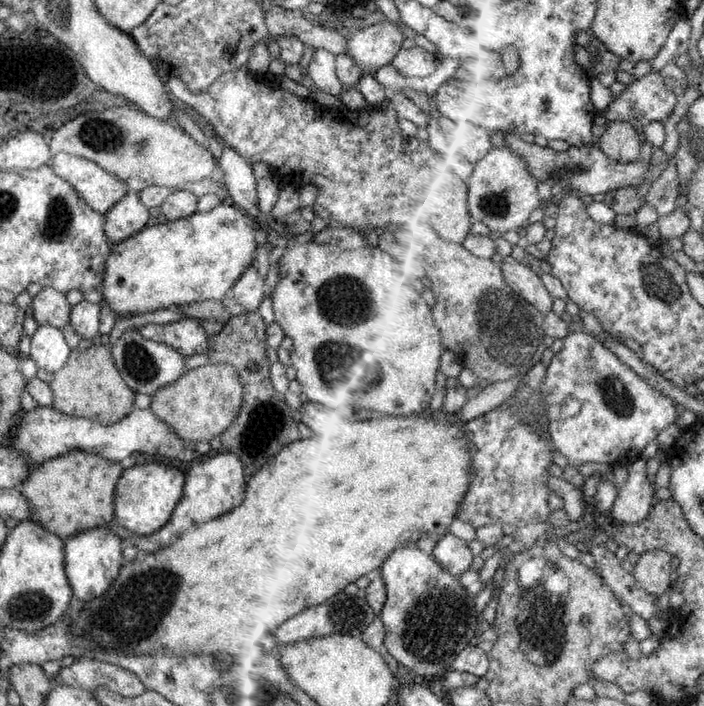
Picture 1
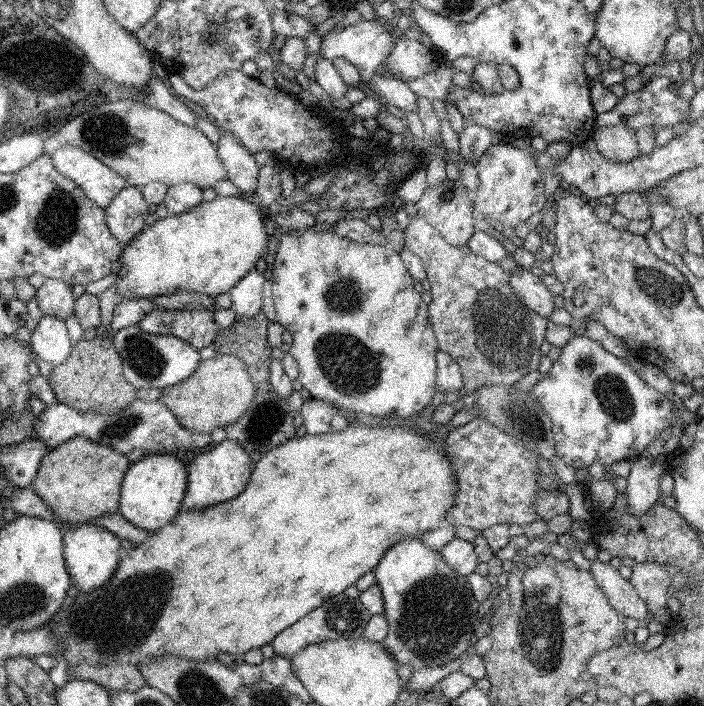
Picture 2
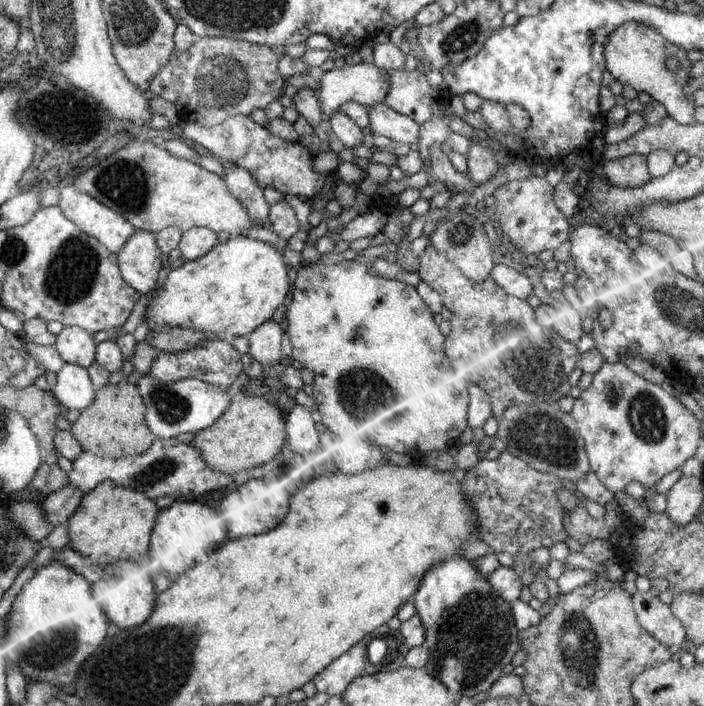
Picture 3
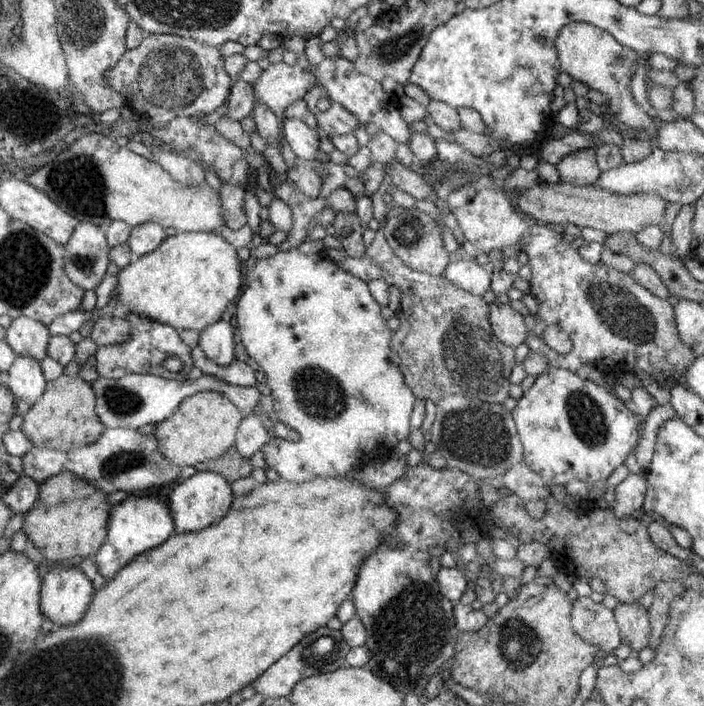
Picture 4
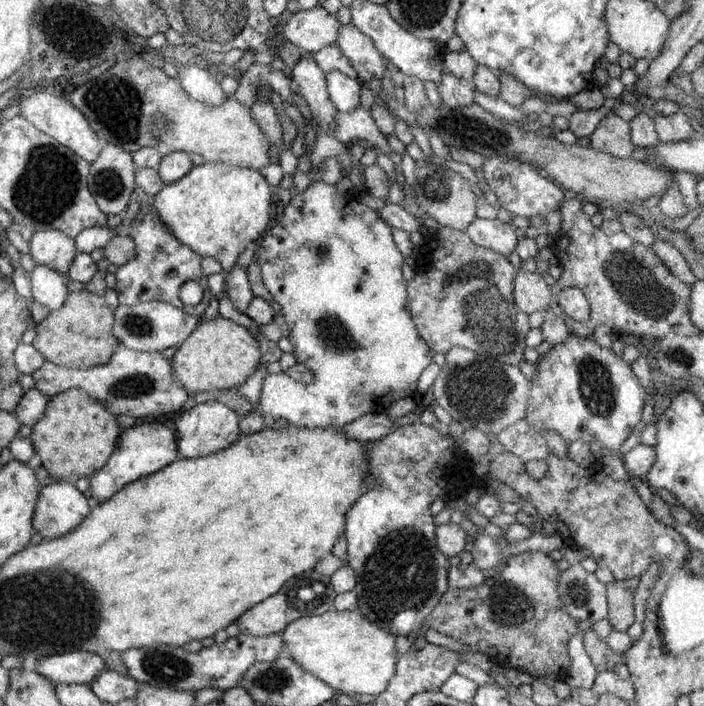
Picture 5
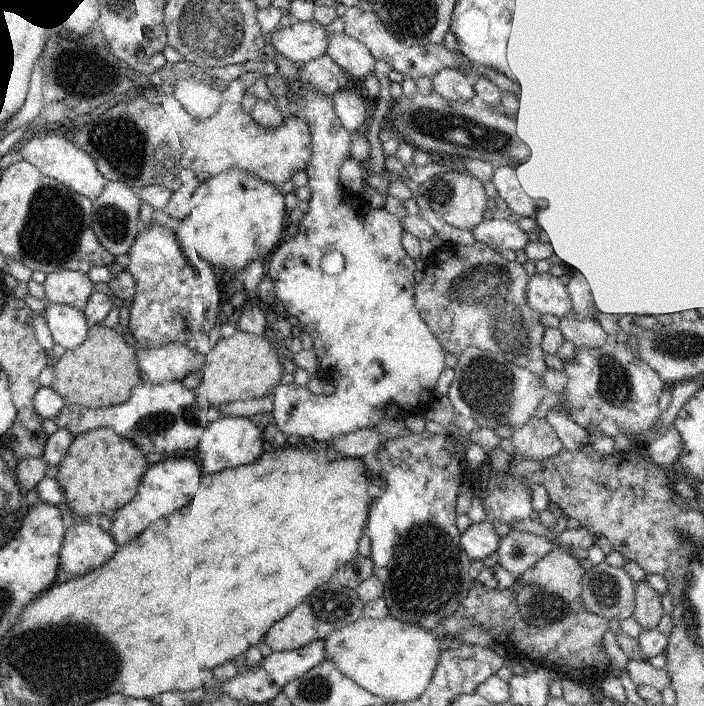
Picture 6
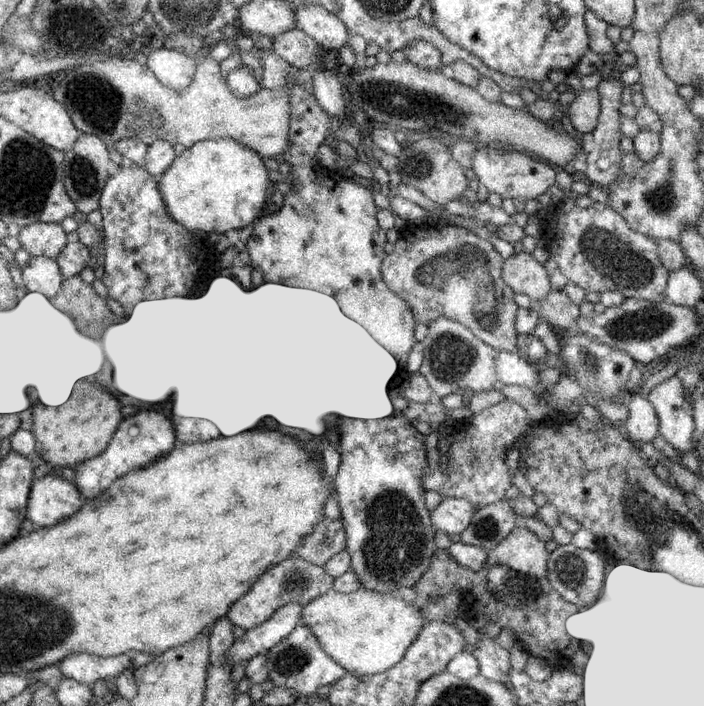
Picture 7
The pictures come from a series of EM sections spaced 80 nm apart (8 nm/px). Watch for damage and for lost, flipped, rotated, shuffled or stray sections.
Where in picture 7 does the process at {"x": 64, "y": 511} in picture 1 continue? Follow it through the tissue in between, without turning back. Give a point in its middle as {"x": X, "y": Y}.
{"x": 74, "y": 422}

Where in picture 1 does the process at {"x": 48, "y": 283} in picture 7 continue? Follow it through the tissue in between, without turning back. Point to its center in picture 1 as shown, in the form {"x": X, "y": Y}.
{"x": 49, "y": 349}

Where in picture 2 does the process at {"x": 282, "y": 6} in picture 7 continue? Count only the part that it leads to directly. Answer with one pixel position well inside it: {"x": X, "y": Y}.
{"x": 367, "y": 44}

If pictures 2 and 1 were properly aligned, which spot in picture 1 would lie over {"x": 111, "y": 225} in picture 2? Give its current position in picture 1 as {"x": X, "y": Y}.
{"x": 110, "y": 229}

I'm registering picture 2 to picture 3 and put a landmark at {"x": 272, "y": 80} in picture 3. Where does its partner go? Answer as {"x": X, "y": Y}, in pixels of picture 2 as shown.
{"x": 264, "y": 37}

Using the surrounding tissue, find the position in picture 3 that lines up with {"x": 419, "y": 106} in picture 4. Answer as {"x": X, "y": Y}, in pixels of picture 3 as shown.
{"x": 470, "y": 109}

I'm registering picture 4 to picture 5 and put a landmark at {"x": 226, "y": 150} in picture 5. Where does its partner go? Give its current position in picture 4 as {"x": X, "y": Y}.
{"x": 194, "y": 216}

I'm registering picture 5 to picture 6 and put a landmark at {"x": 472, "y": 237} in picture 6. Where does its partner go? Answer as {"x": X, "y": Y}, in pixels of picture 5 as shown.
{"x": 464, "y": 233}

